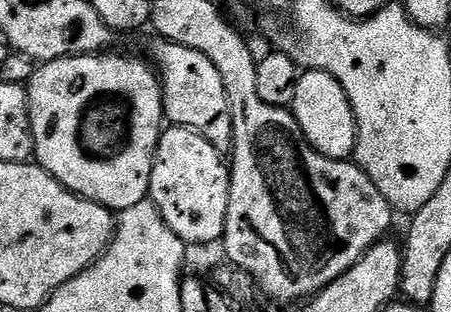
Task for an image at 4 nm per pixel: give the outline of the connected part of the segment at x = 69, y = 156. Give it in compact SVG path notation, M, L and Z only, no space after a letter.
M113 53L71 54L54 62L42 62L34 69L27 89L36 165L62 182L72 194L120 212L149 198L151 168L161 139L165 109L158 71L148 61Z

